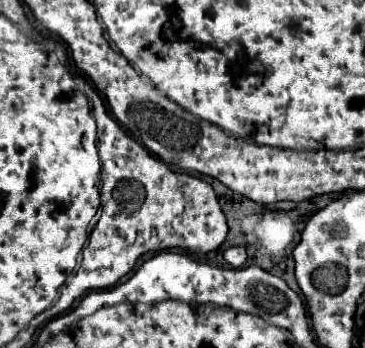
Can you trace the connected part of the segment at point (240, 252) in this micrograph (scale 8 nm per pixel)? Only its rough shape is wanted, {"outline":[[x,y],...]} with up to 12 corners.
{"outline":[[228,248],[224,252],[226,262],[232,268],[242,268],[248,260],[246,250]]}

